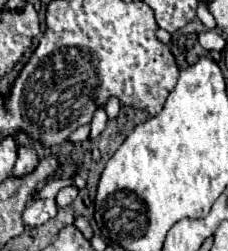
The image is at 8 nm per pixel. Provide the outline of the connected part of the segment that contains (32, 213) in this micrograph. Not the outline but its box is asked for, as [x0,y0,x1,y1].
[23,200,57,226]

